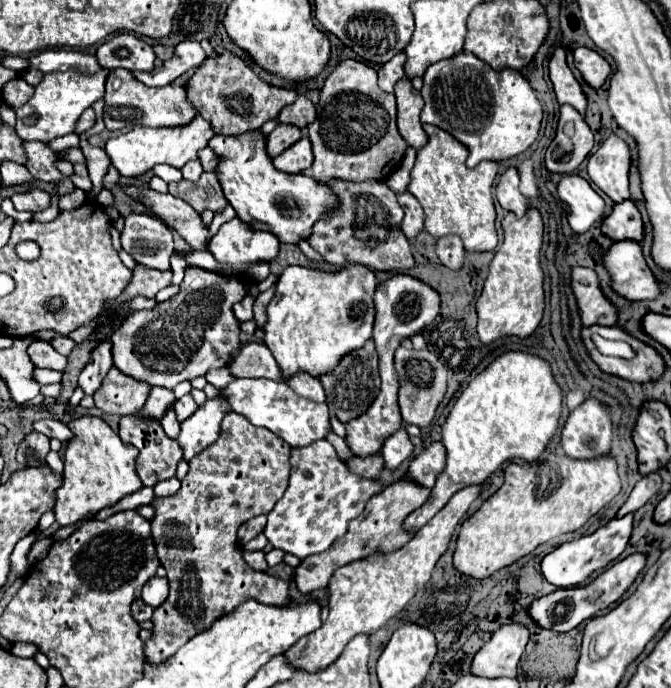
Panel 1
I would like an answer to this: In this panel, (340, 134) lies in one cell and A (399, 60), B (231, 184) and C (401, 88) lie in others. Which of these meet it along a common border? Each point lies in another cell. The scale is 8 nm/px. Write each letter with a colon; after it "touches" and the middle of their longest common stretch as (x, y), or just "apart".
A: touches (378, 83)
B: touches (313, 178)
C: touches (396, 121)

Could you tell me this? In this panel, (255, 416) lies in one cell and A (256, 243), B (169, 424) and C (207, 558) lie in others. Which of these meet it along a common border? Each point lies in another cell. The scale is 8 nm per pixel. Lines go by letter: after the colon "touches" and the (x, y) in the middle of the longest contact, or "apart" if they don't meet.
A: apart
B: apart
C: touches (262, 427)

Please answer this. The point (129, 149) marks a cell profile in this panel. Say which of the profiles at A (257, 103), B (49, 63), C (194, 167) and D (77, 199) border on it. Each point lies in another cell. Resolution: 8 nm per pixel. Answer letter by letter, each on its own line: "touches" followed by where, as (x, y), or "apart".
A: touches (209, 122)
B: apart
C: touches (189, 162)
D: apart

